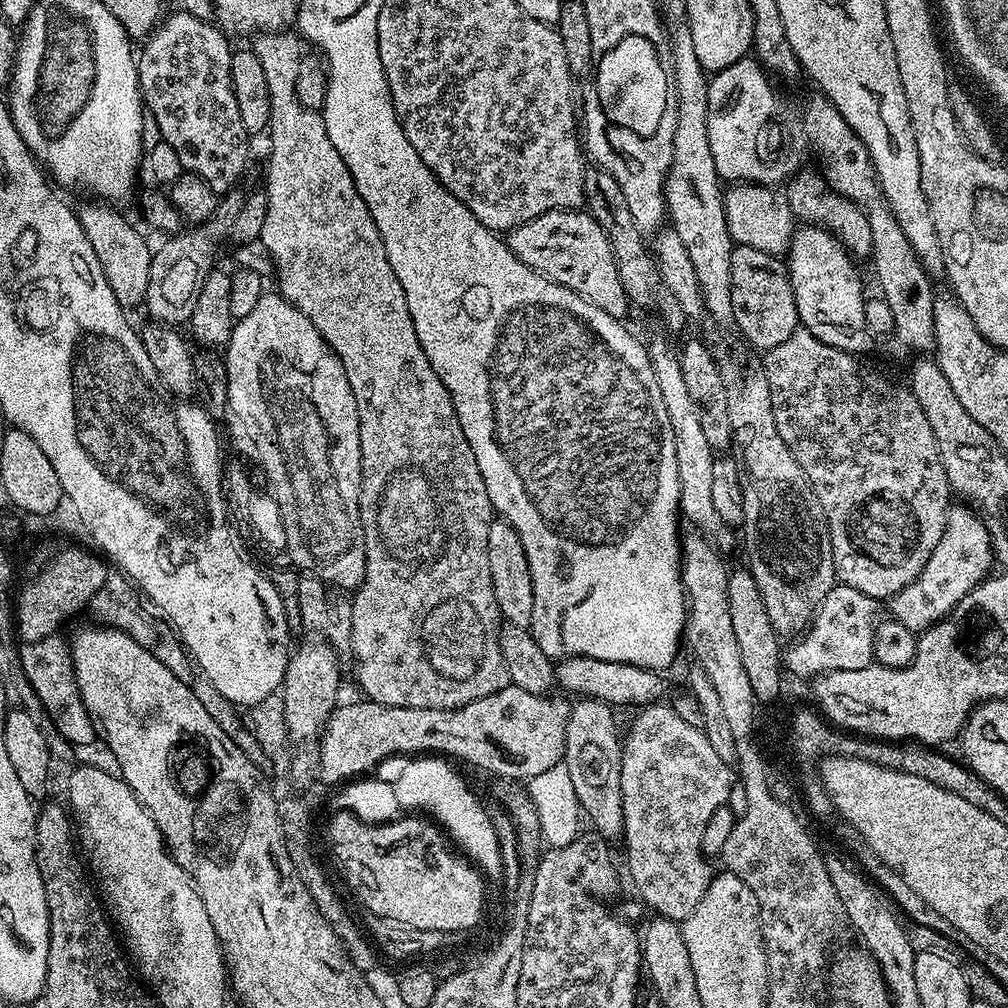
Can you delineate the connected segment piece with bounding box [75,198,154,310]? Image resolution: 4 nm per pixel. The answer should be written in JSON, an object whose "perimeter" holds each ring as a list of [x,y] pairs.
{"perimeter":[[[92,198],[81,208],[75,209],[80,219],[82,230],[86,230],[86,238],[90,238],[90,246],[94,246],[94,258],[98,258],[98,266],[102,266],[102,274],[106,274],[106,282],[110,282],[110,290],[114,290],[114,298],[126,310],[140,308],[147,298],[147,283],[150,279],[150,264],[153,249],[148,249],[144,236],[119,212],[119,207],[108,202]]]}

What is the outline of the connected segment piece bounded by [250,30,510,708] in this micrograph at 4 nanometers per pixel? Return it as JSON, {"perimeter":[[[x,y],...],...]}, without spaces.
{"perimeter":[[[264,30],[251,41],[250,47],[258,54],[258,62],[262,62],[262,71],[266,74],[266,86],[269,87],[272,95],[268,128],[272,135],[273,148],[268,150],[266,159],[268,209],[259,239],[272,256],[274,277],[276,276],[277,282],[280,283],[278,285],[280,295],[298,310],[302,310],[302,314],[306,314],[310,322],[314,322],[318,334],[322,334],[328,347],[342,362],[346,370],[346,378],[350,378],[350,390],[354,390],[354,402],[358,406],[358,422],[362,438],[360,513],[362,514],[362,530],[366,538],[366,574],[350,600],[353,608],[351,655],[356,656],[356,680],[364,691],[361,693],[367,699],[386,706],[461,708],[463,704],[469,704],[478,698],[486,698],[486,694],[494,694],[508,687],[510,683],[506,674],[506,662],[502,662],[500,649],[502,617],[498,602],[494,598],[490,557],[486,554],[486,542],[494,519],[490,494],[486,494],[486,482],[482,482],[482,470],[478,470],[478,458],[474,458],[474,450],[470,450],[470,442],[466,442],[466,434],[462,434],[462,422],[458,422],[454,402],[446,386],[442,386],[442,378],[434,374],[434,366],[430,366],[430,358],[426,358],[422,350],[422,342],[418,342],[418,334],[414,334],[414,318],[410,318],[410,306],[406,306],[406,294],[402,294],[402,285],[398,282],[398,278],[394,278],[390,258],[386,258],[386,246],[382,242],[378,226],[362,194],[358,194],[354,186],[354,178],[350,178],[350,170],[346,170],[346,162],[342,162],[342,154],[338,154],[334,142],[330,142],[330,134],[326,134],[326,122],[323,115],[317,109],[307,108],[302,106],[302,102],[298,102],[298,62],[302,62],[302,58],[306,55],[306,48],[301,37],[292,30]]]}

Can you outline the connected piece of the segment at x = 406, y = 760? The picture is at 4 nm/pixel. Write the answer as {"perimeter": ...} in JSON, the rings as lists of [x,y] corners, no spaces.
{"perimeter":[[[391,756],[374,770],[374,776],[390,784],[404,810],[426,811],[423,813],[430,815],[456,840],[457,849],[489,881],[498,880],[502,876],[502,852],[496,828],[475,792],[451,766],[454,767],[440,756]]]}

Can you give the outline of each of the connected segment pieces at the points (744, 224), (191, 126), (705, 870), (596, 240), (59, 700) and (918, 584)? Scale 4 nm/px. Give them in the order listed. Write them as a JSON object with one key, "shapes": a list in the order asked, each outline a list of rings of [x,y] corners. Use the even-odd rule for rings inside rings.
{"shapes":[[[[736,182],[729,188],[732,189],[724,192],[724,213],[733,245],[752,246],[774,257],[787,253],[794,235],[794,217],[787,195],[775,187],[751,182]]],[[[175,10],[163,17],[152,35],[143,41],[138,52],[140,70],[140,94],[144,98],[147,115],[156,123],[159,139],[174,146],[174,154],[191,175],[202,178],[210,190],[218,194],[231,191],[241,183],[244,163],[249,162],[250,133],[238,114],[238,98],[230,78],[230,62],[234,51],[229,37],[215,23],[194,18],[194,14]]],[[[657,702],[641,707],[632,729],[622,740],[622,844],[628,847],[628,876],[636,887],[635,895],[657,917],[682,922],[694,914],[698,902],[710,886],[714,869],[702,850],[702,830],[718,806],[728,804],[728,769],[730,764],[718,758],[707,742],[703,728],[686,722],[675,713],[673,705]]],[[[563,208],[538,214],[538,218],[530,218],[530,222],[513,228],[506,243],[519,260],[526,262],[526,266],[538,274],[574,290],[574,294],[594,302],[598,310],[606,310],[606,314],[615,320],[625,319],[630,301],[628,291],[622,286],[622,278],[618,278],[610,238],[606,238],[606,230],[602,230],[587,211]]],[[[53,634],[42,638],[33,644],[24,644],[20,652],[20,668],[32,687],[38,703],[44,707],[44,712],[56,723],[56,732],[64,740],[69,740],[69,745],[97,743],[98,737],[94,730],[94,722],[90,722],[90,714],[80,697],[78,682],[72,665],[72,649],[69,641]]],[[[949,507],[942,542],[938,542],[934,554],[930,556],[930,562],[922,568],[922,574],[897,596],[891,597],[891,615],[908,628],[923,630],[943,620],[956,609],[962,598],[966,598],[966,594],[970,594],[979,584],[989,579],[993,571],[992,536],[988,533],[985,517],[975,507],[960,507],[964,508]]]]}

